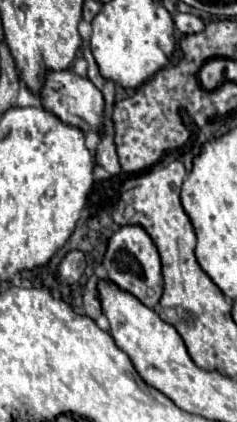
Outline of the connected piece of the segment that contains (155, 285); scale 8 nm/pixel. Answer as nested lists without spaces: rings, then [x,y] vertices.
[[[121,226],[107,242],[107,250],[103,256],[103,266],[107,270],[107,278],[117,284],[121,290],[133,294],[141,304],[155,308],[161,290],[163,290],[163,278],[161,278],[161,262],[155,244],[151,242],[149,234],[141,226]]]

